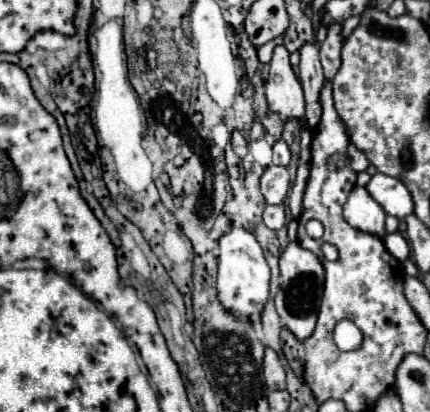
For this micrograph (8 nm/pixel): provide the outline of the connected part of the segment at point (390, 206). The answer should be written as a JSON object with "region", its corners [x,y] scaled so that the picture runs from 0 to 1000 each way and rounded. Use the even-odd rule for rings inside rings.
{"region":[[[872,420],[863,439],[853,444],[858,473],[891,502],[900,522],[914,522],[923,532],[937,532],[960,517],[960,488],[947,464],[947,454],[905,425]]]}

